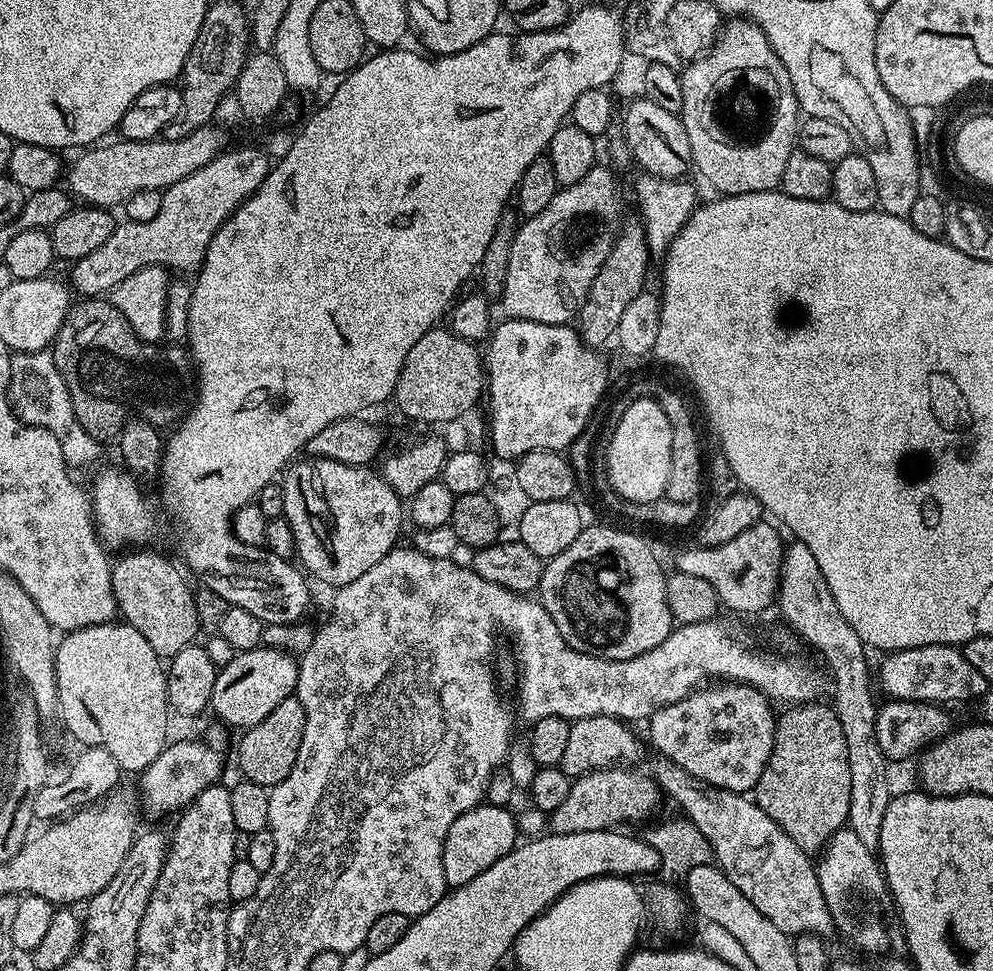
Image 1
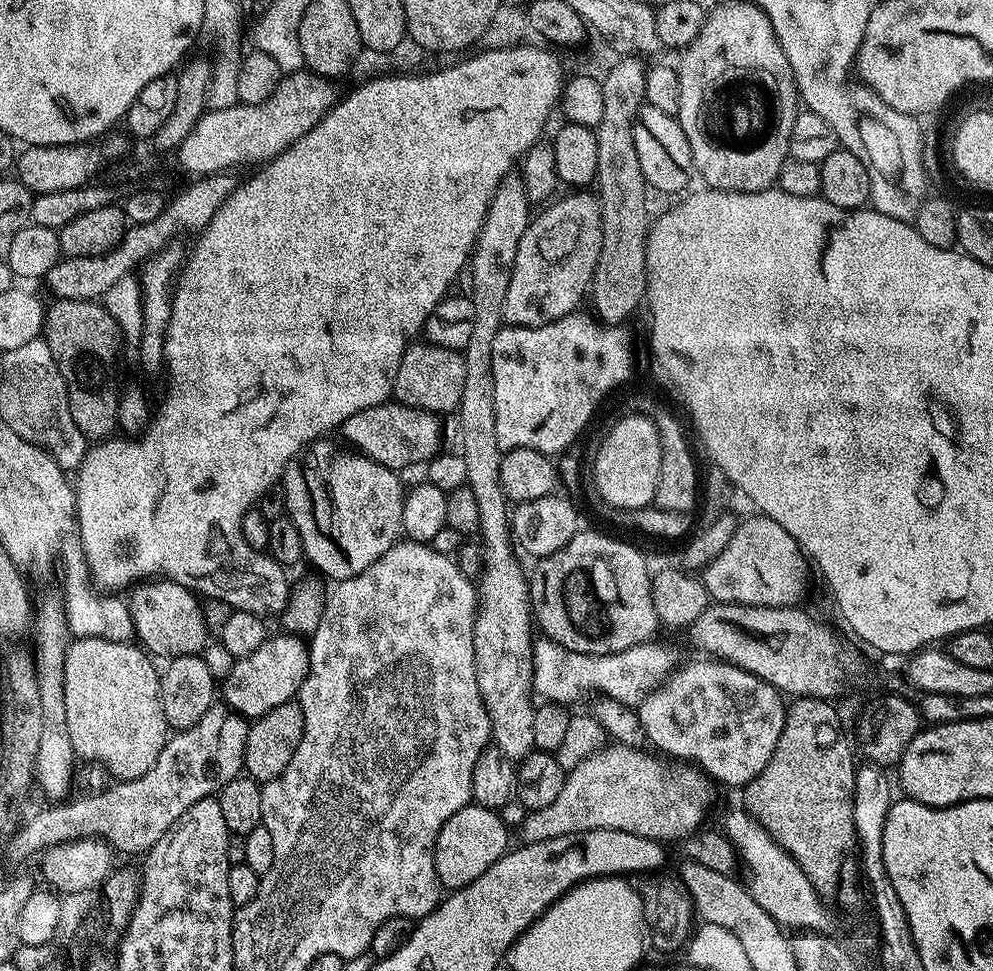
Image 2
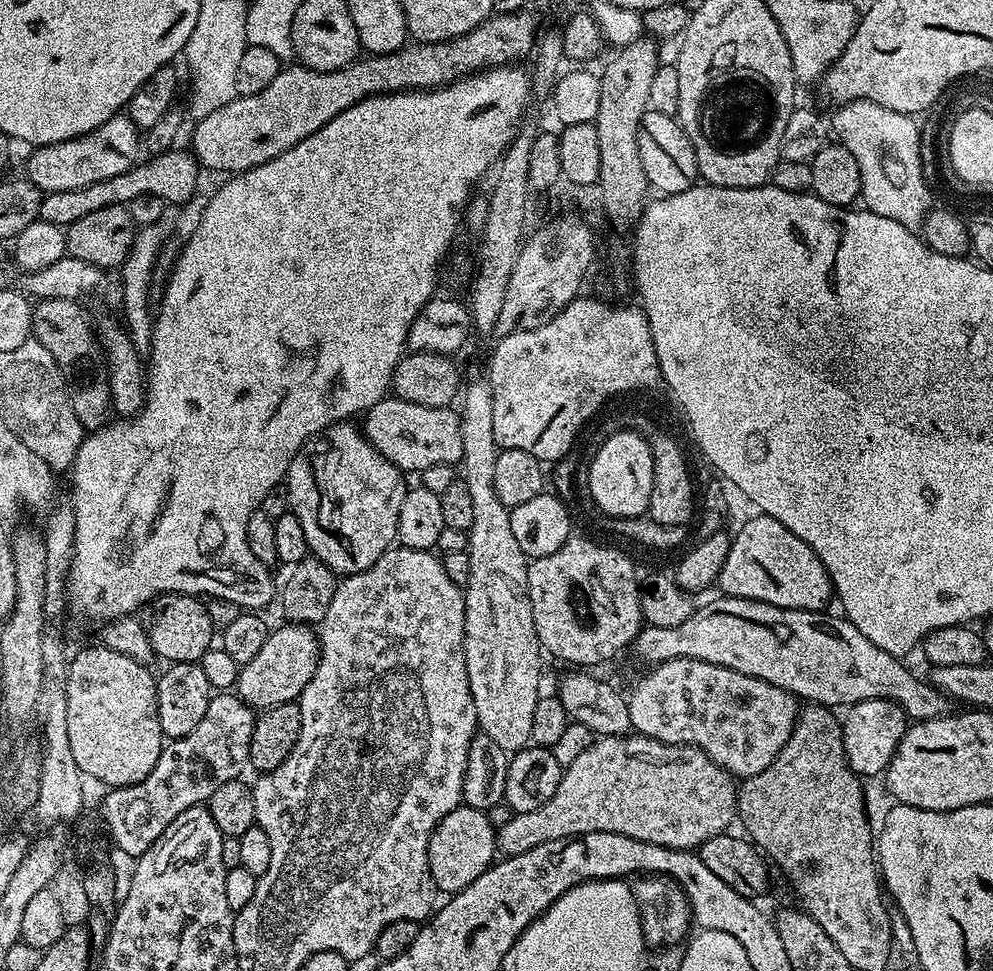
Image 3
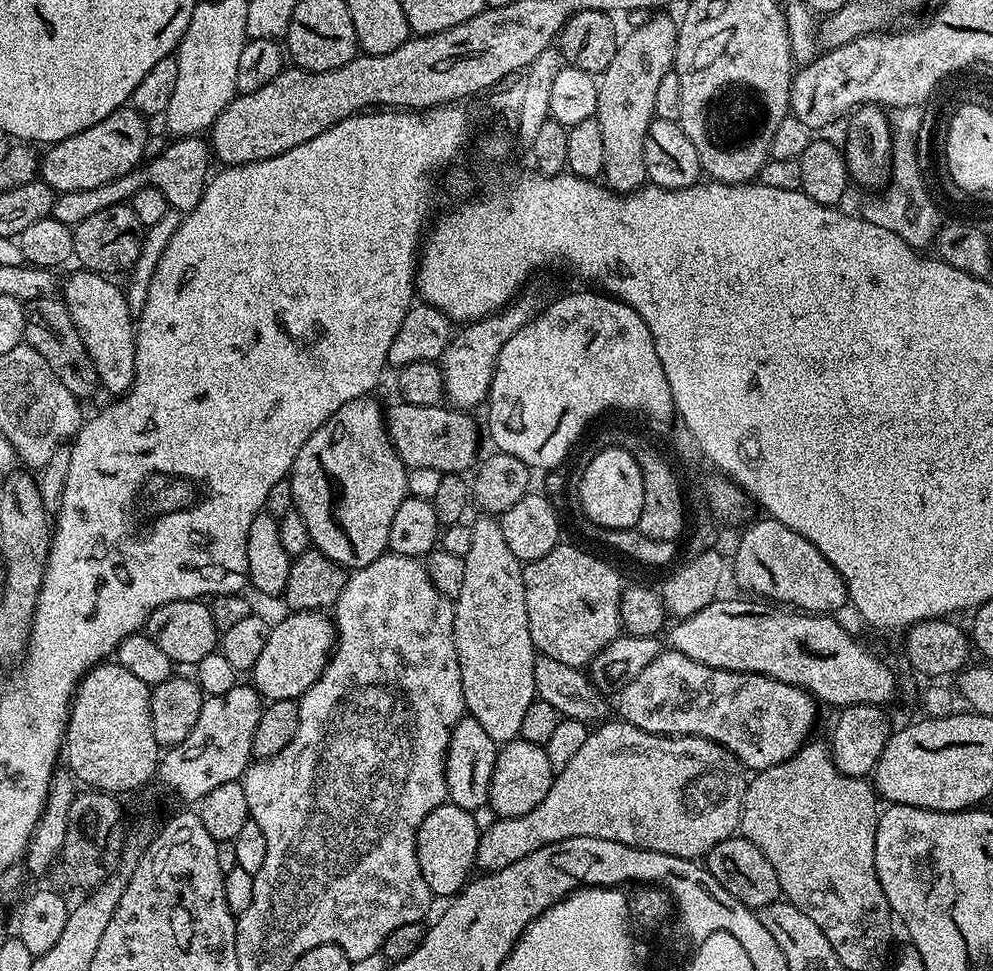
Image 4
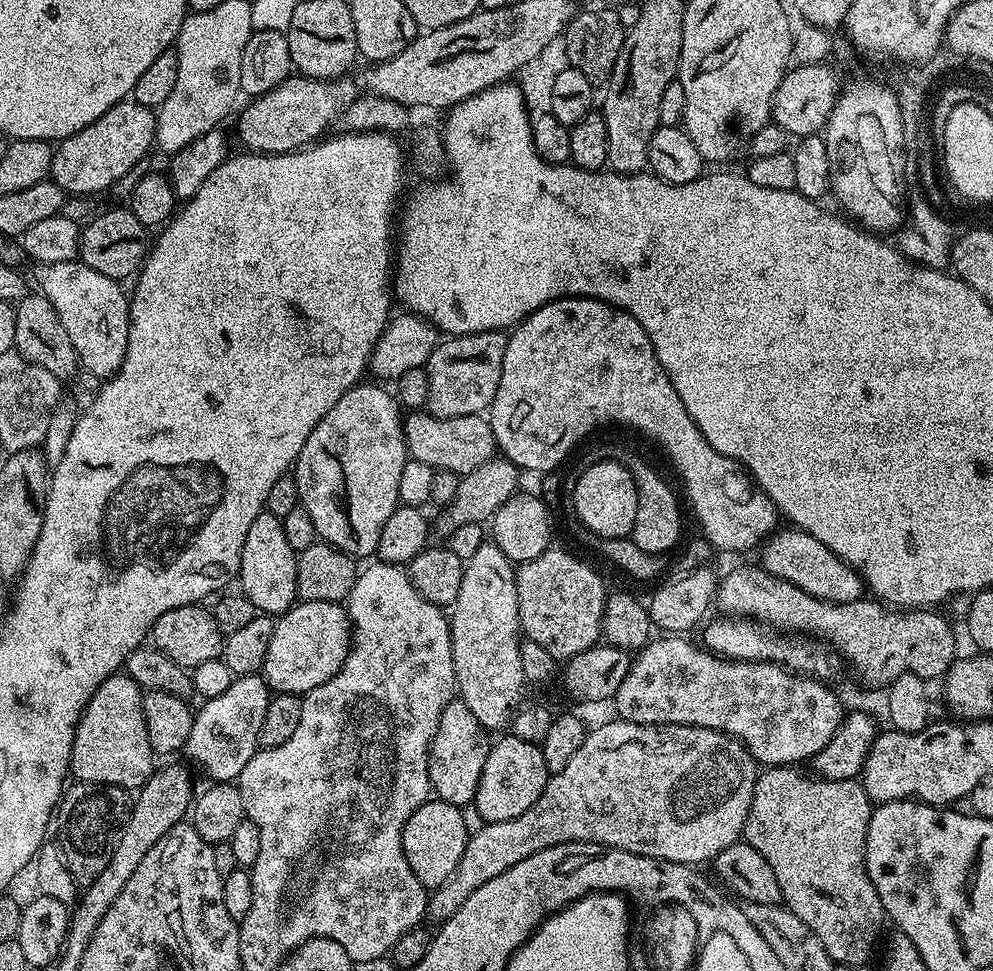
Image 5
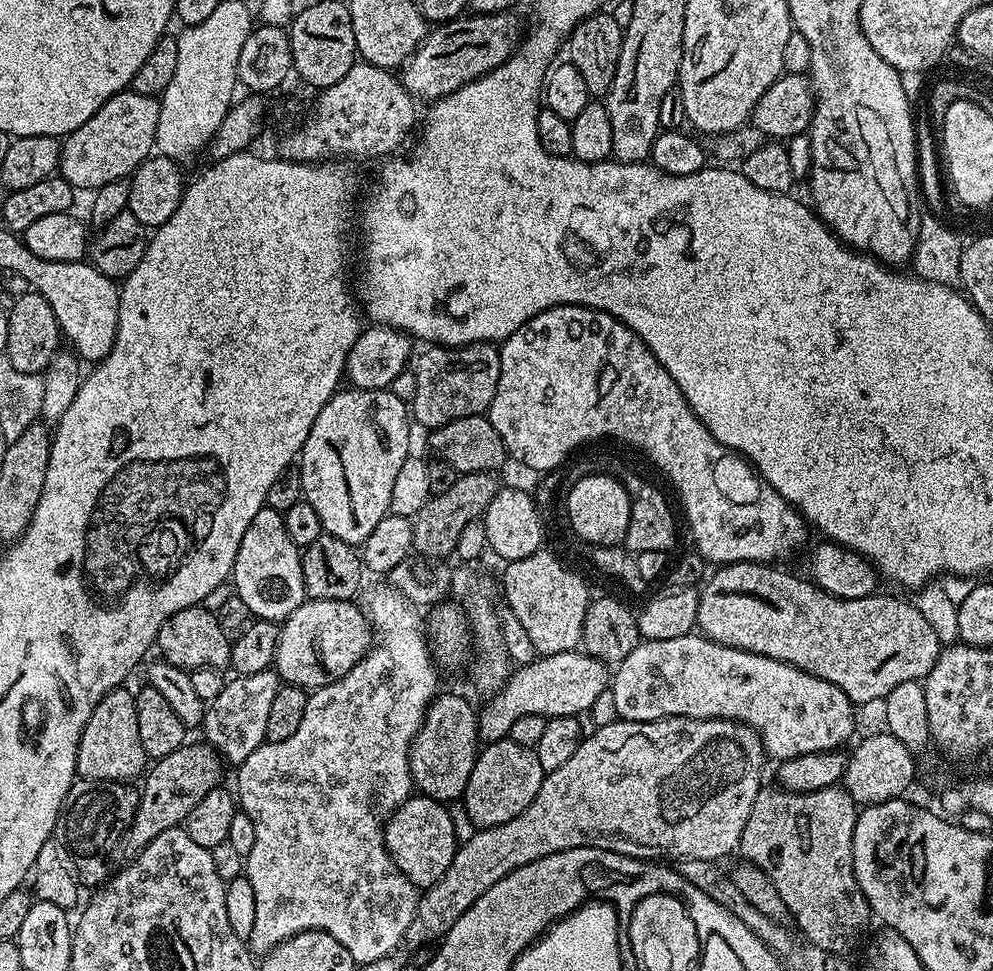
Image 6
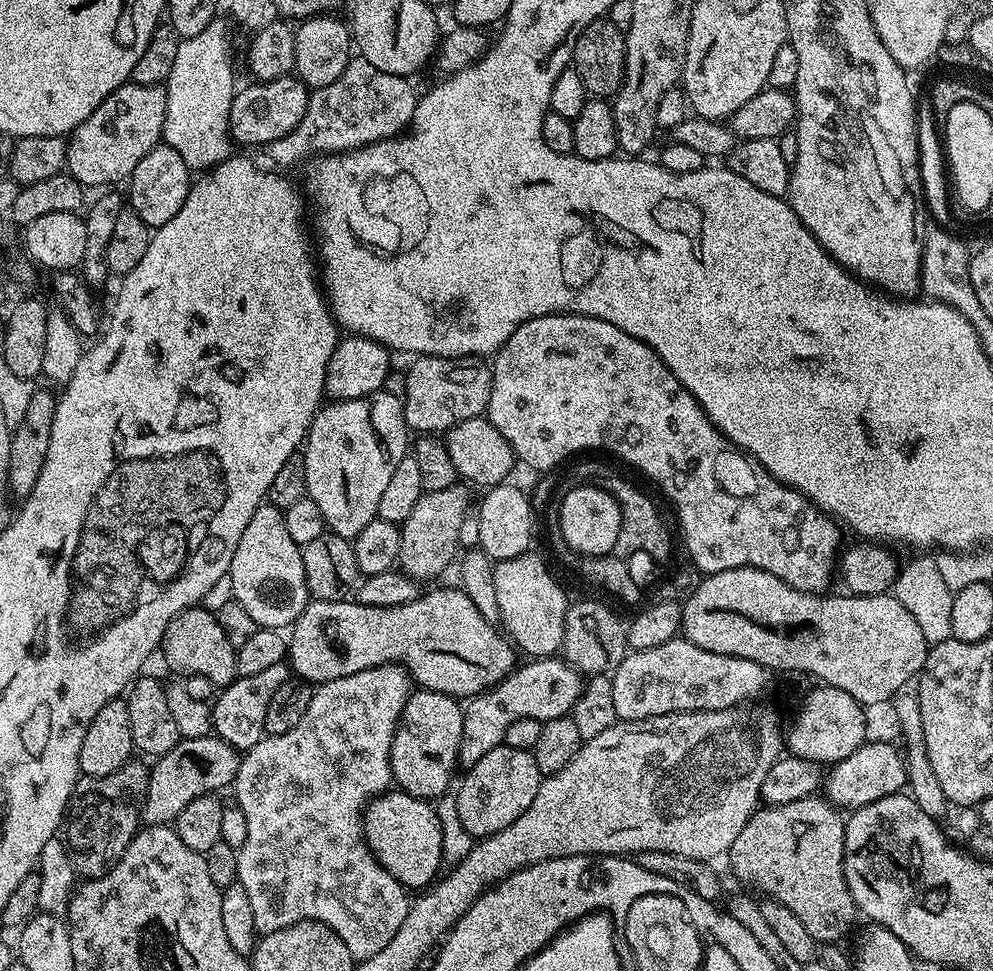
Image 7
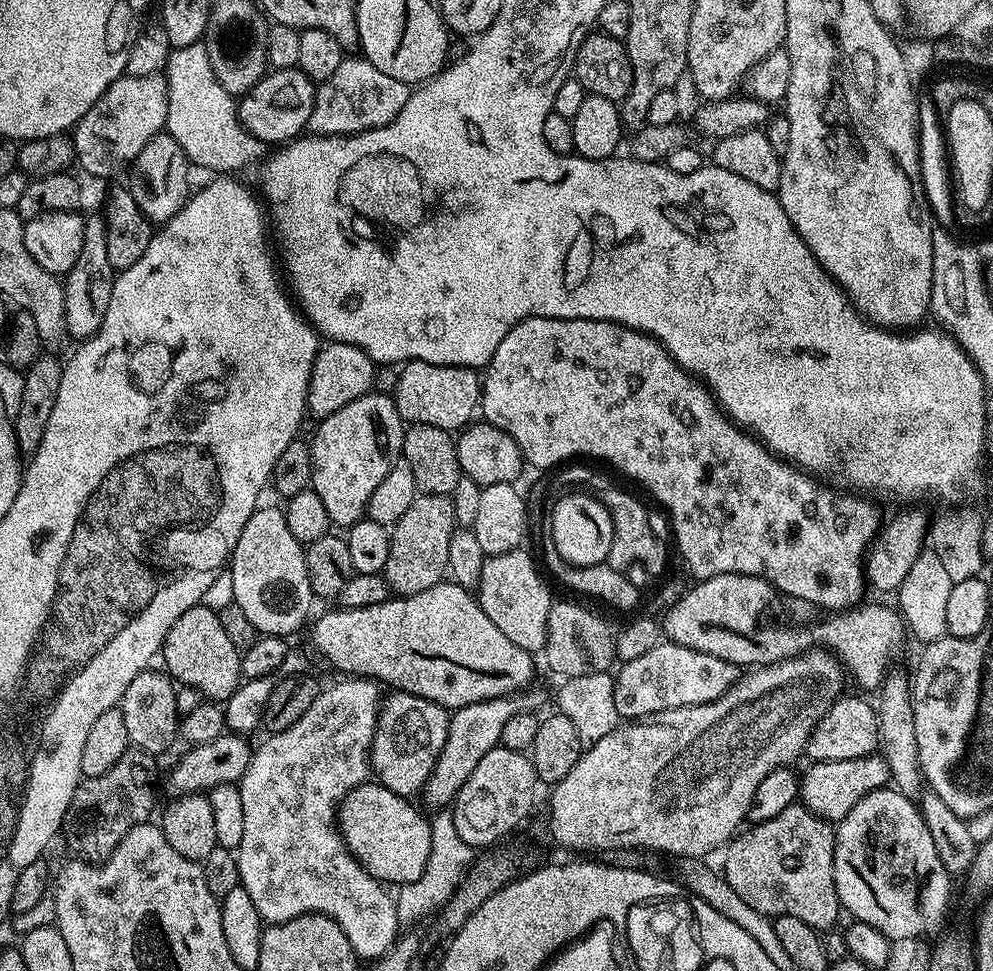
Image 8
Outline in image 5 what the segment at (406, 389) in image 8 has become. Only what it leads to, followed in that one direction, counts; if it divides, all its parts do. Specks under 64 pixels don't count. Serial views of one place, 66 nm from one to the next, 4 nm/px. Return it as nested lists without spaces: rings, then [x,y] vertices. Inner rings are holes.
[[[503,331],[441,339],[426,365],[430,382],[427,411],[438,418],[462,418],[487,413],[494,402],[494,394],[498,394],[502,358],[507,345],[508,336]]]

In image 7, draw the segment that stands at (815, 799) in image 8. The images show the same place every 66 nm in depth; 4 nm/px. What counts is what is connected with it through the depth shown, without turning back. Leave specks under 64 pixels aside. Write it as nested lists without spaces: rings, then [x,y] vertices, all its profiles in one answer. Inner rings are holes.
[[[874,740],[854,750],[850,758],[839,760],[827,769],[822,792],[829,804],[834,804],[841,810],[855,810],[870,802],[878,802],[878,798],[897,795],[907,785],[905,757],[901,749],[899,747],[896,749],[892,744],[883,744],[880,740]]]

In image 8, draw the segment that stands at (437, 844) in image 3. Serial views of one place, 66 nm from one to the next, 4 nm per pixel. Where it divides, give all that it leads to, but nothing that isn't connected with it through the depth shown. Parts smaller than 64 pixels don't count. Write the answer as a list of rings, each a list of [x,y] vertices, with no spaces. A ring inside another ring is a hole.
[[[365,782],[350,790],[338,809],[338,827],[344,844],[352,851],[352,857],[376,880],[388,886],[401,886],[421,878],[430,857],[432,825],[407,796],[399,796],[379,782]]]

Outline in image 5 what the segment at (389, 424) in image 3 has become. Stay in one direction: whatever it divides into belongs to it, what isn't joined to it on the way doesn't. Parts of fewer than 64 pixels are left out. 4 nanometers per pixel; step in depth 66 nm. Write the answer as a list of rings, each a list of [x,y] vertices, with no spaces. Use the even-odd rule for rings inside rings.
[[[416,410],[409,416],[412,417],[404,420],[404,441],[408,455],[418,462],[426,462],[426,466],[450,470],[455,476],[462,477],[470,474],[470,470],[478,470],[482,462],[497,455],[491,423],[483,415],[438,418],[427,410]]]

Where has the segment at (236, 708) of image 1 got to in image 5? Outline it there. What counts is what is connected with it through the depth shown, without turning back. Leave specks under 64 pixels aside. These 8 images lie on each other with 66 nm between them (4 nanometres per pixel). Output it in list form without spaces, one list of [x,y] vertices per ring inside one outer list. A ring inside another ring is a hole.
[[[300,600],[276,620],[262,677],[273,693],[303,694],[330,682],[352,649],[352,623],[343,603]]]

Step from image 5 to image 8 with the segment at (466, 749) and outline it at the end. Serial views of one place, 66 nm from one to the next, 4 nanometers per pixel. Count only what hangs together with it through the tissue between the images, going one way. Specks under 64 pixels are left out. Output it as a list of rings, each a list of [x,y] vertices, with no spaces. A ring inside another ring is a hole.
[[[395,691],[383,701],[380,709],[380,716],[377,720],[375,738],[372,740],[372,749],[369,752],[369,763],[373,775],[377,781],[393,790],[399,796],[415,797],[415,793],[420,793],[427,787],[430,774],[436,765],[437,758],[440,757],[445,748],[446,738],[449,736],[449,722],[451,715],[449,709],[441,704],[430,702],[418,695],[411,695],[408,692]]]

